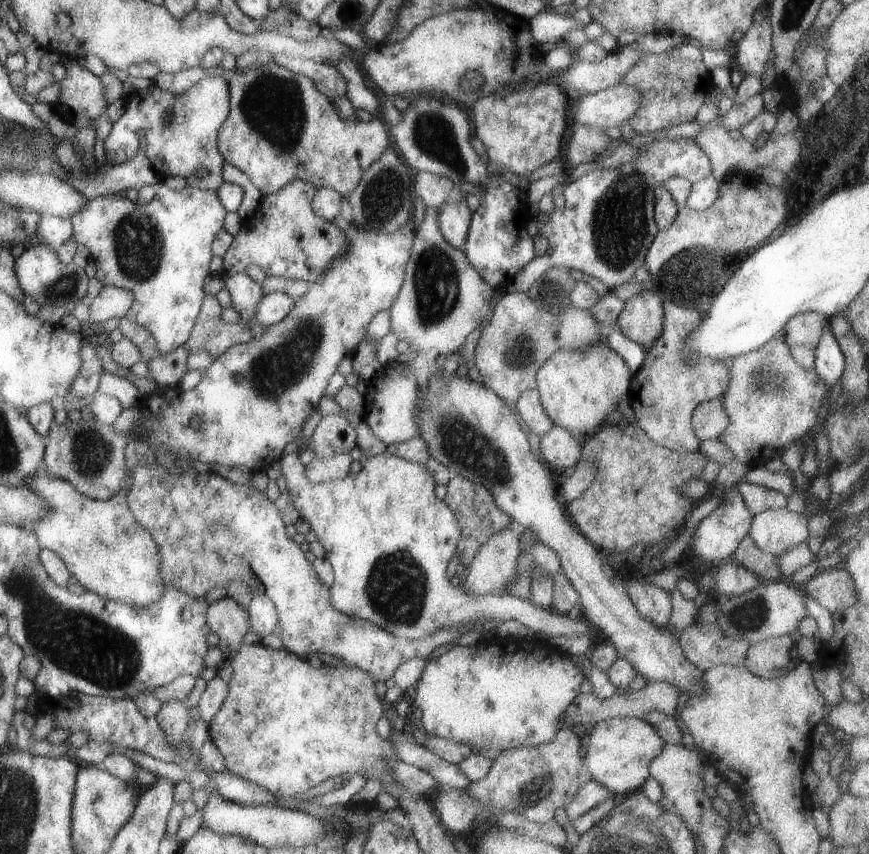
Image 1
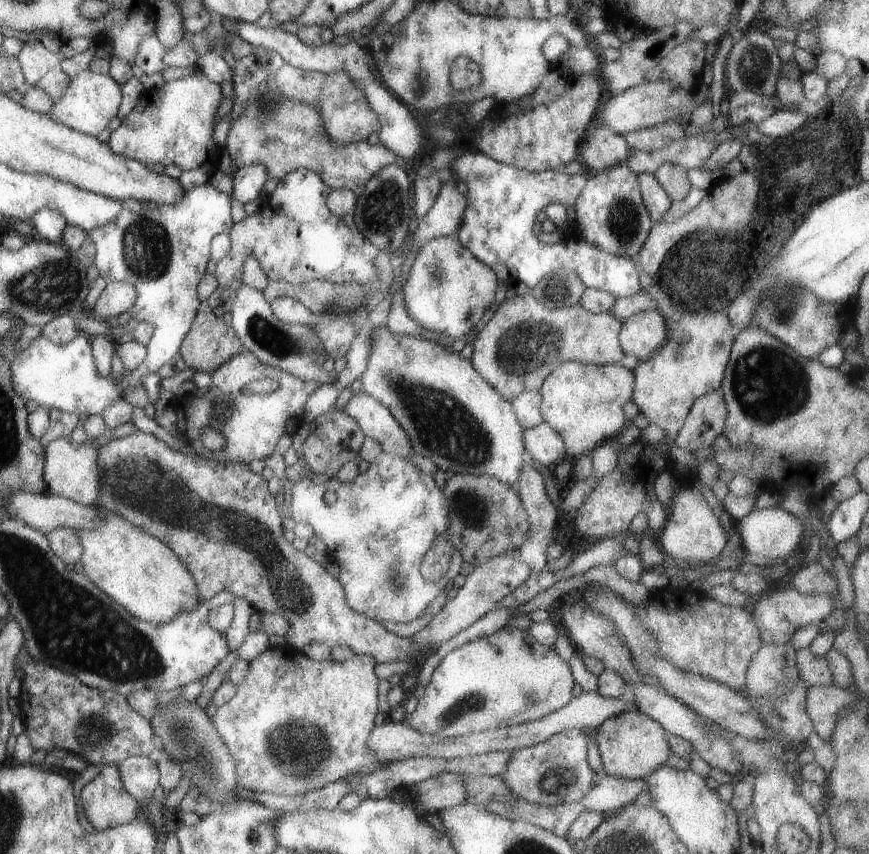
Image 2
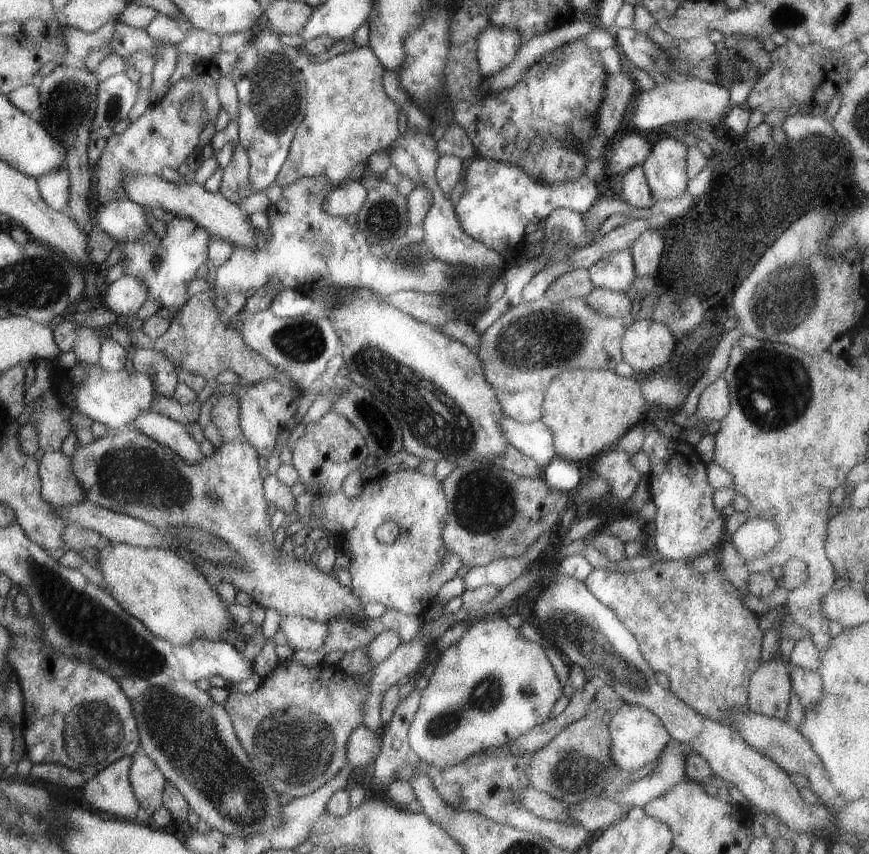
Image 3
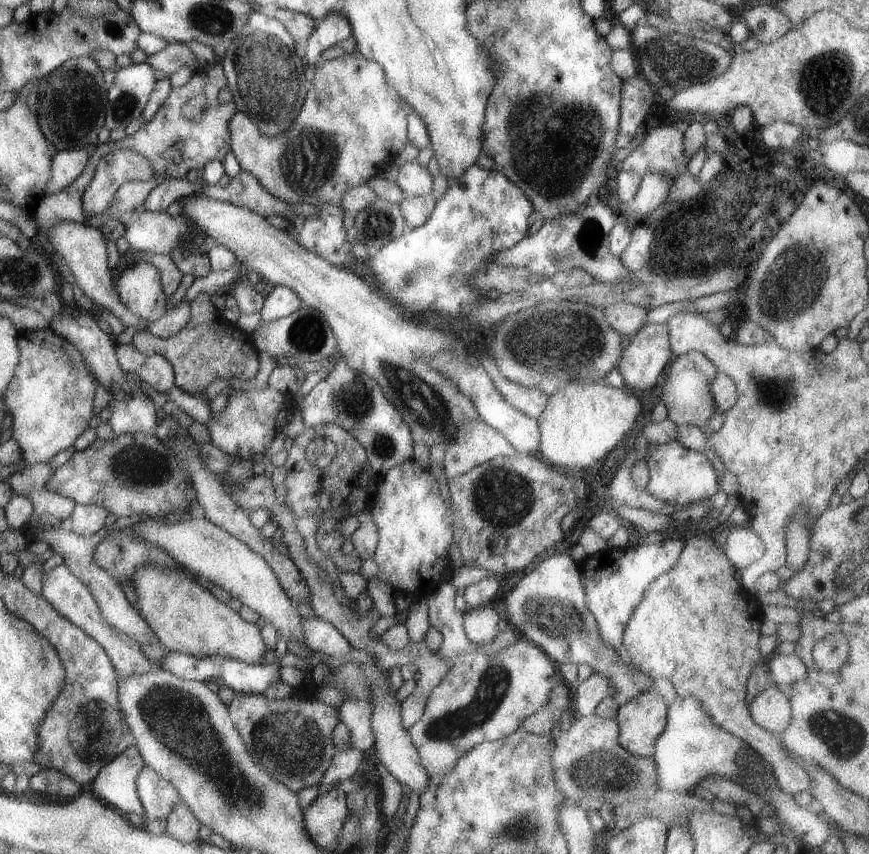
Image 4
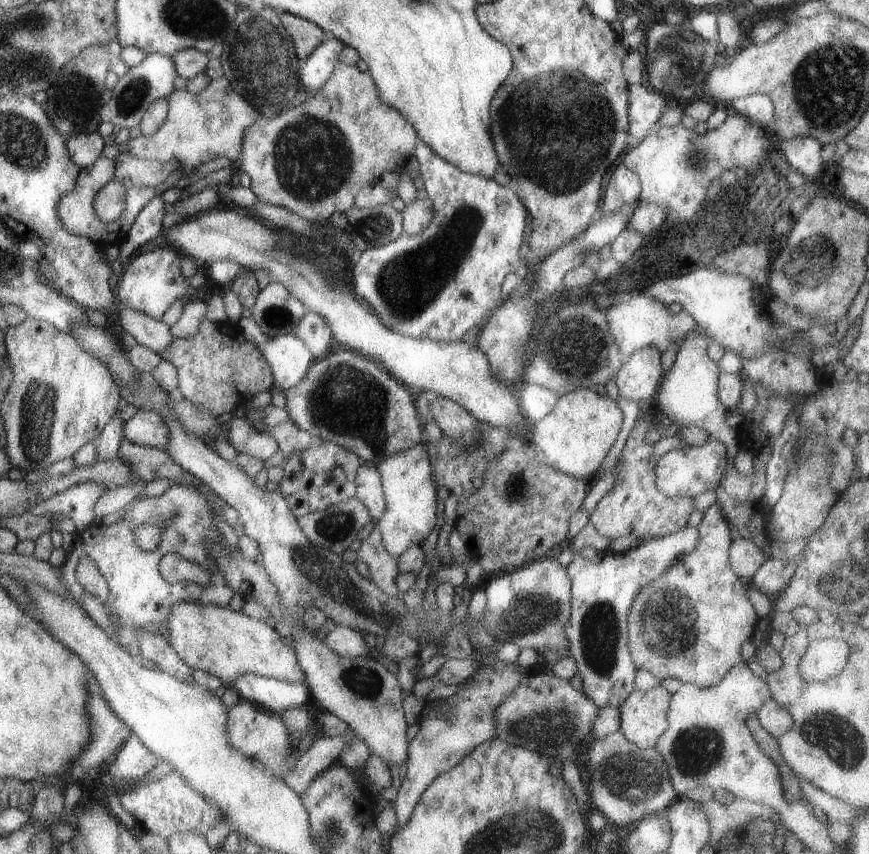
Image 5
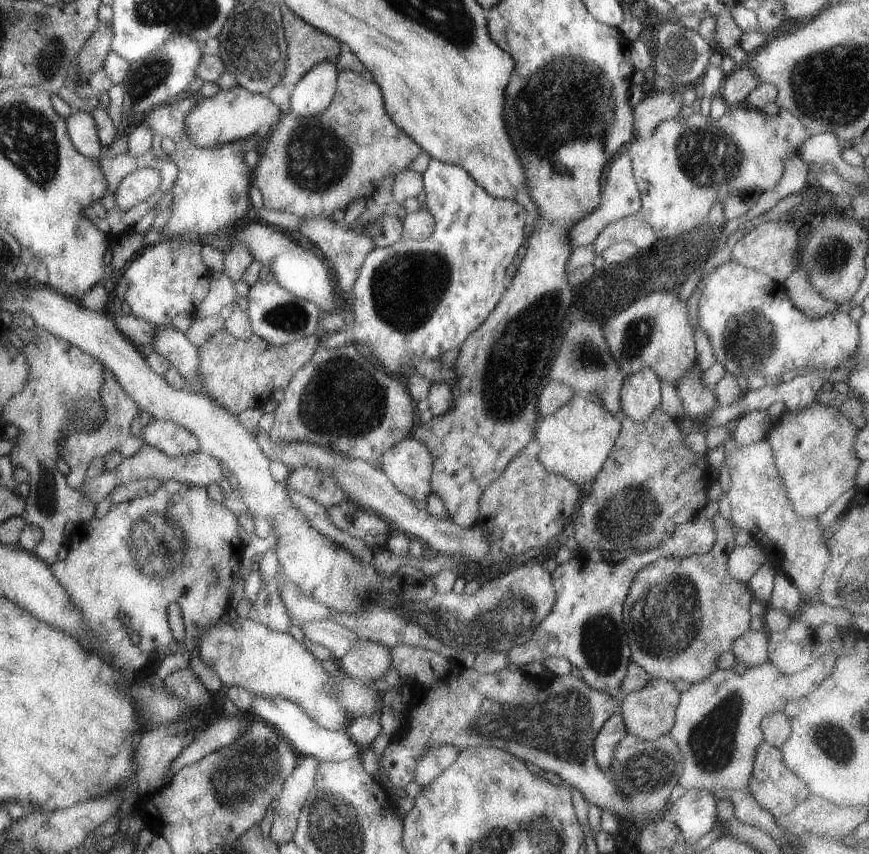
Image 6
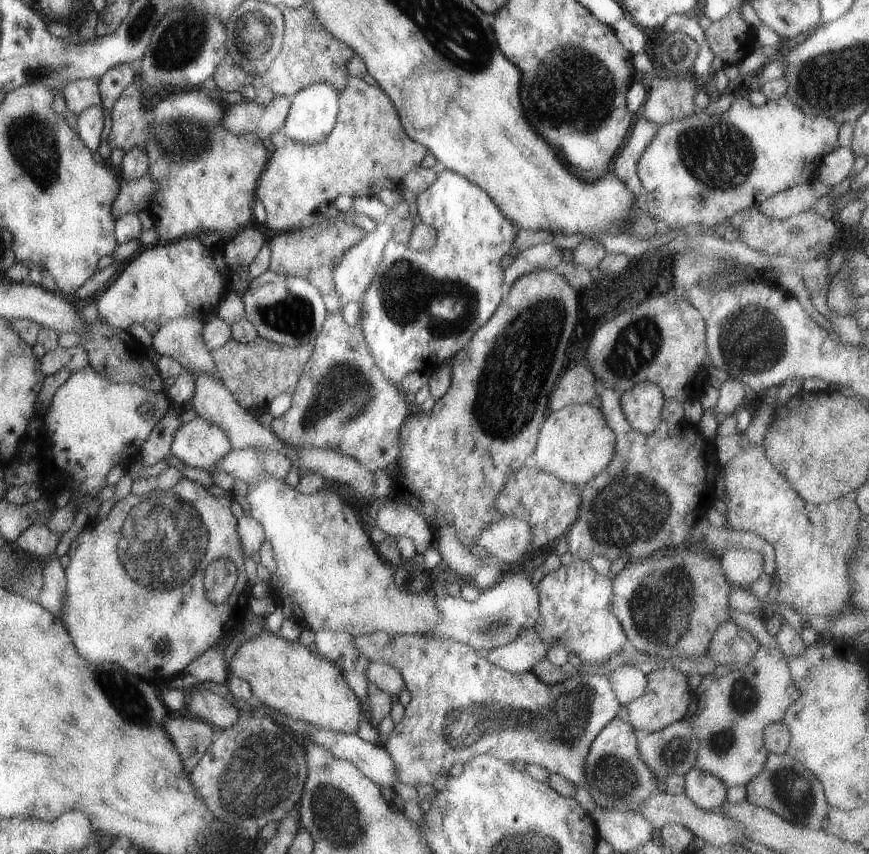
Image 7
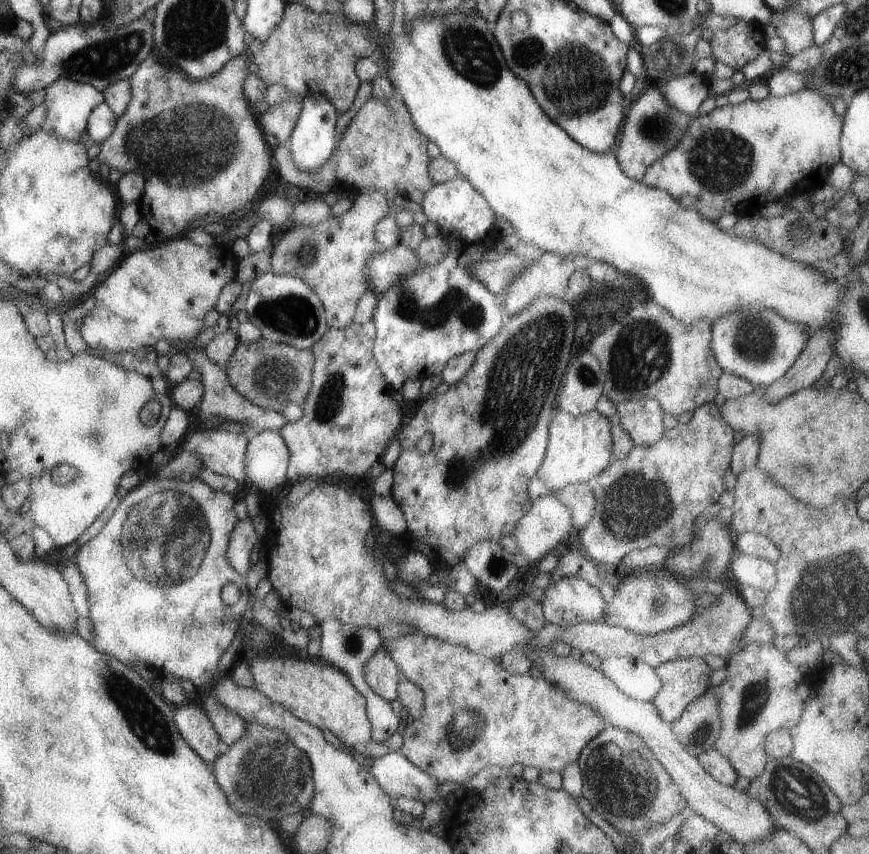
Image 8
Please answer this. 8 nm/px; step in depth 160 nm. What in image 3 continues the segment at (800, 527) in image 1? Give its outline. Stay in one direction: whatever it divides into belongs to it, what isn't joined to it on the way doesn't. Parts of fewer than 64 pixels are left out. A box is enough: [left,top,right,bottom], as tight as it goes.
[731,516,779,561]

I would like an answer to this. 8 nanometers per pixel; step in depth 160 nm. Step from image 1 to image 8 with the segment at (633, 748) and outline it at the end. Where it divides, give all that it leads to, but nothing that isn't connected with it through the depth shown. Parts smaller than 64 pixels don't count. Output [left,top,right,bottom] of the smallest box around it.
[650,657,711,723]

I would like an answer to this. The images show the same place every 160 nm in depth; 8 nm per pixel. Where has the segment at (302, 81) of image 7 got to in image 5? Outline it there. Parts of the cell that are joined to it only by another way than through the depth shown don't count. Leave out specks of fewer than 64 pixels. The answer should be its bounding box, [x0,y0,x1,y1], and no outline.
[279,13,331,59]

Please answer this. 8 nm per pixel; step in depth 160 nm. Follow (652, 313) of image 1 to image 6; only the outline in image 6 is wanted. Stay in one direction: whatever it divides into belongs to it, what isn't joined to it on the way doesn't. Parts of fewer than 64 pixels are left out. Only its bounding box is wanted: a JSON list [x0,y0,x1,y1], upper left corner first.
[619,368,660,420]

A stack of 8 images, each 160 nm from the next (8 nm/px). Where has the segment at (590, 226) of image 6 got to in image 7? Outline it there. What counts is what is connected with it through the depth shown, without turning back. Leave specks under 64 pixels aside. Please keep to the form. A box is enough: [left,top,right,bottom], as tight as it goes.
[503,116,659,290]

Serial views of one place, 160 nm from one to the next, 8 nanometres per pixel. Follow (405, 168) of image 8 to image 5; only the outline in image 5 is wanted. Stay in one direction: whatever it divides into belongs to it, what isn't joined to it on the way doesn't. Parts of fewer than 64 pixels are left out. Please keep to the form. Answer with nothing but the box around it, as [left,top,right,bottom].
[236,62,418,224]

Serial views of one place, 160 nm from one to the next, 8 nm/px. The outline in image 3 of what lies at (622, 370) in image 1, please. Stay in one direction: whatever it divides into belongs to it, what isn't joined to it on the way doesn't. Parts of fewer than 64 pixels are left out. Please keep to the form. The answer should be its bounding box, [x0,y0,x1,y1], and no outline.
[539,368,648,464]

